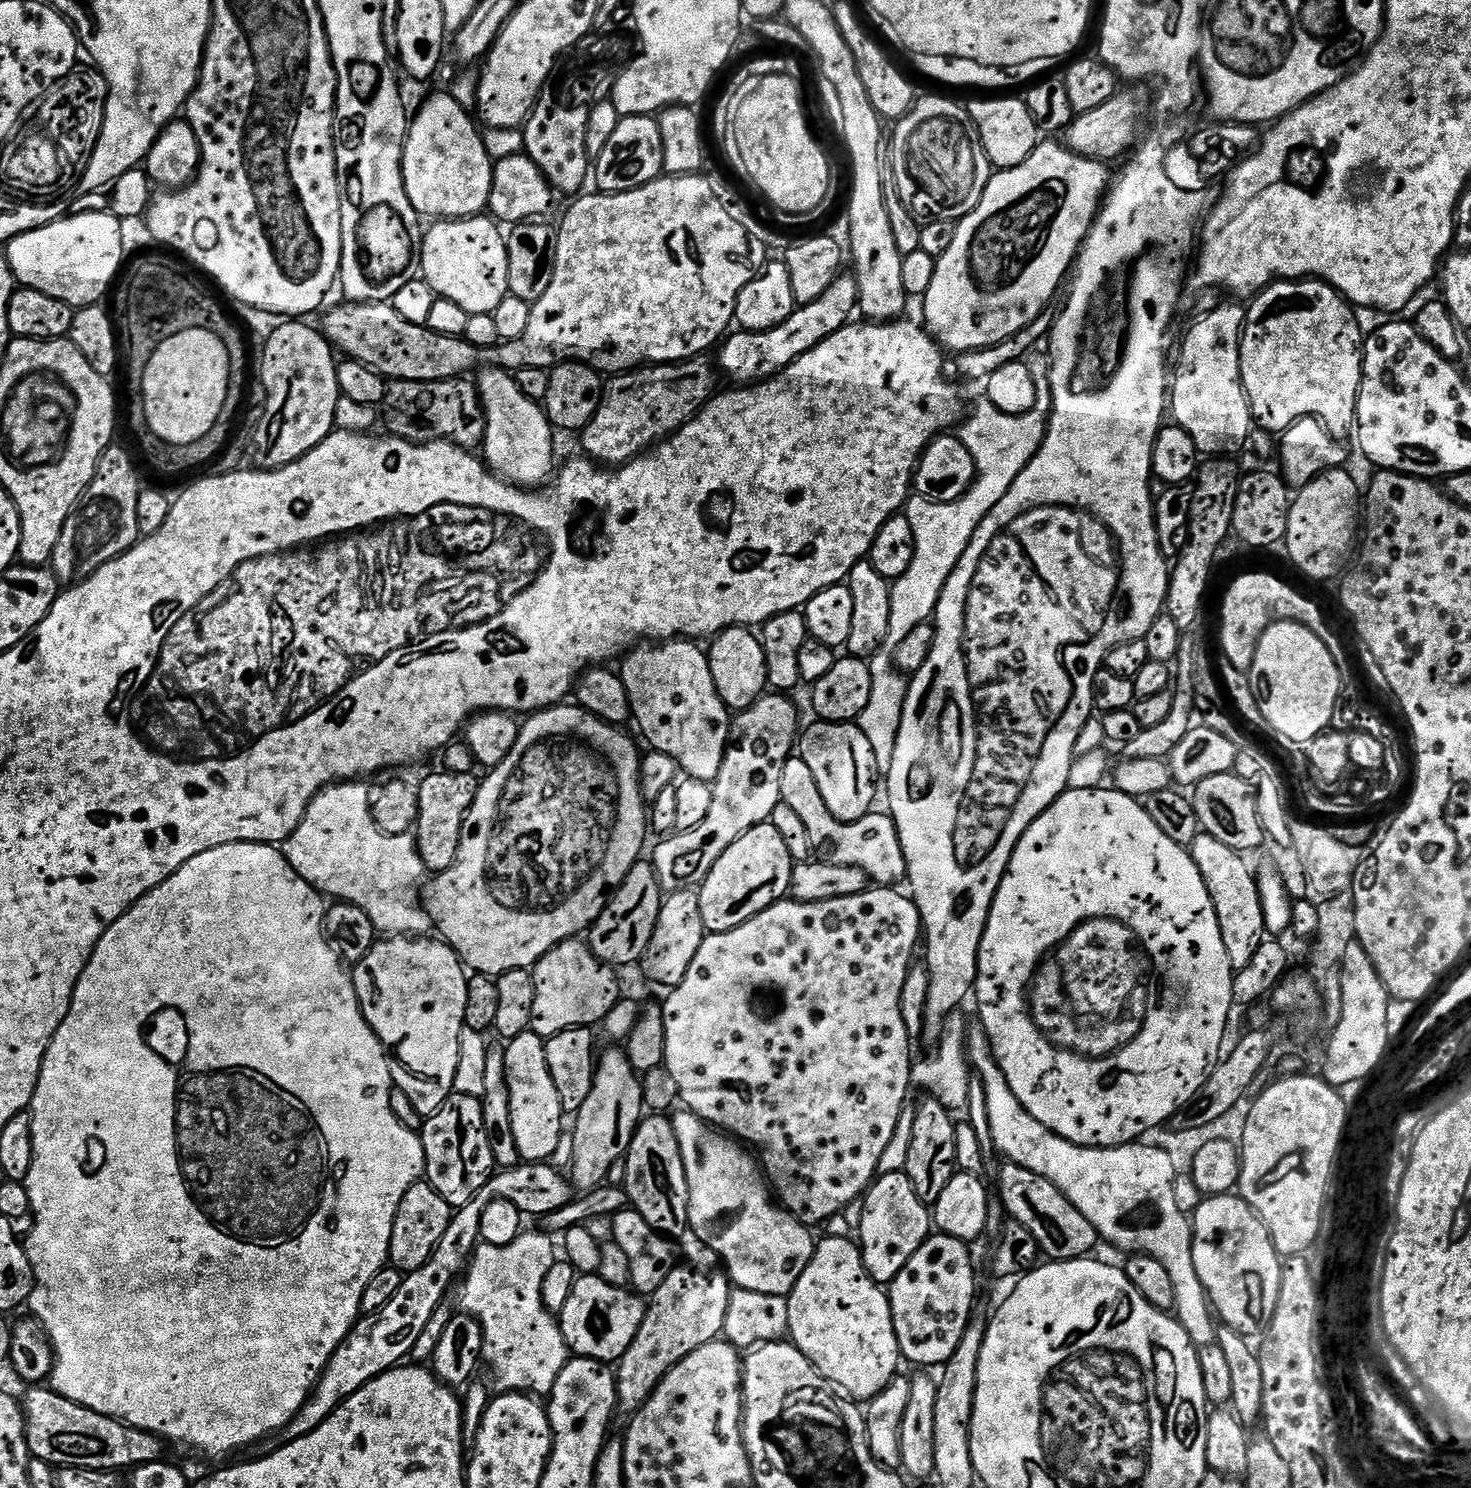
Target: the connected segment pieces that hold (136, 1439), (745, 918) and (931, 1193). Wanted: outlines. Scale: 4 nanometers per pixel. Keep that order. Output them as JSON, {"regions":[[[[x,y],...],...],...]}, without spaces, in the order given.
{"regions":[[[[36,1386],[31,1389],[28,1397],[23,1397],[24,1425],[26,1426],[26,1438],[28,1439],[28,1451],[31,1459],[41,1460],[51,1464],[53,1468],[81,1468],[82,1470],[94,1470],[95,1472],[116,1472],[120,1468],[135,1470],[155,1464],[161,1459],[160,1444],[157,1437],[148,1435],[147,1432],[137,1428],[129,1428],[118,1420],[112,1420],[108,1416],[98,1414],[86,1406],[78,1406],[78,1402],[70,1402],[62,1398],[51,1387]]],[[[771,822],[759,824],[754,830],[744,834],[738,842],[734,842],[734,846],[730,846],[730,850],[726,850],[726,854],[722,854],[722,858],[714,864],[714,870],[710,872],[706,882],[698,889],[705,933],[730,932],[750,922],[770,906],[779,904],[789,895],[793,867],[794,861],[790,850],[786,850],[786,842],[782,842],[782,834],[778,834],[778,830]]],[[[924,1098],[924,1101],[917,1103],[915,1107],[913,1137],[910,1138],[910,1146],[906,1149],[905,1156],[908,1157],[905,1158],[902,1168],[907,1172],[914,1186],[914,1194],[918,1194],[920,1201],[935,1206],[942,1190],[946,1190],[946,1182],[950,1182],[950,1178],[958,1171],[955,1156],[957,1121],[953,1113],[931,1098]]]]}

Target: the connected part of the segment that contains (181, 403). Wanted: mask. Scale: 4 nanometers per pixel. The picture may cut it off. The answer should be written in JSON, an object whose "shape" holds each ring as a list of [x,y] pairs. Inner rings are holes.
{"shape":[[[185,327],[182,334],[166,338],[166,342],[158,346],[146,366],[142,393],[143,419],[148,421],[150,430],[154,430],[154,434],[158,434],[158,438],[162,438],[167,444],[199,445],[210,434],[214,422],[218,422],[218,414],[222,414],[222,406],[228,400],[228,379],[231,376],[232,367],[224,343],[208,328]]]}

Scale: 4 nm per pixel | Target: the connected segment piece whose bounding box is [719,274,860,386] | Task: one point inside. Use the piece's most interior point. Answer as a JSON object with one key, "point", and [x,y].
{"point":[750,358]}

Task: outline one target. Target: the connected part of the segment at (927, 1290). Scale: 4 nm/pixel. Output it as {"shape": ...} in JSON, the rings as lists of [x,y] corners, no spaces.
{"shape":[[[933,1234],[920,1247],[918,1254],[902,1266],[902,1274],[887,1285],[888,1301],[892,1307],[894,1318],[894,1334],[898,1338],[900,1355],[912,1364],[937,1364],[943,1366],[958,1350],[958,1342],[962,1342],[962,1334],[972,1316],[976,1300],[976,1268],[972,1265],[972,1256],[968,1253],[969,1245],[956,1238],[943,1234]]]}

